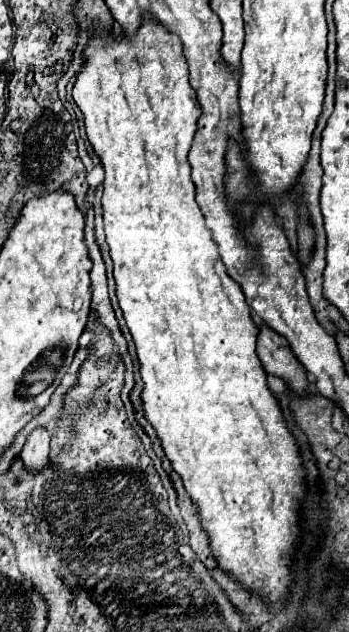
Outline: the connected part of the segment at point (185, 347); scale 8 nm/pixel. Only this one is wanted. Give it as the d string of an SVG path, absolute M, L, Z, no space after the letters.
M143 19L139 31L135 33L135 39L127 39L125 35L115 35L113 31L99 33L99 35L91 33L89 45L83 51L83 59L85 59L83 69L77 73L75 87L73 87L73 101L83 113L87 137L105 169L103 199L101 199L103 223L105 223L109 253L113 259L113 277L117 285L119 307L123 311L125 323L135 341L135 351L139 359L139 373L143 379L143 391L141 391L143 415L153 425L161 441L161 447L165 451L165 457L171 461L173 471L183 479L185 491L189 493L193 505L197 507L197 513L201 517L201 529L209 535L209 545L219 563L219 569L231 575L243 589L255 593L267 605L269 611L277 613L281 611L281 607L285 607L289 597L289 585L295 581L291 573L291 563L293 563L293 549L301 535L299 515L301 515L301 503L305 499L305 489L307 489L303 485L305 471L303 471L303 459L299 453L297 439L287 429L281 407L267 387L267 373L255 351L259 327L251 317L251 307L247 307L247 299L239 283L235 283L225 273L223 263L219 263L219 249L211 237L211 231L205 225L203 211L195 201L195 185L191 181L191 167L187 155L193 143L193 135L197 131L197 119L201 117L201 105L195 97L193 87L189 85L189 71L187 71L187 61L183 59L183 47L179 39L171 35L171 31L163 31L163 27L159 27L159 23L151 23L151 19Z

